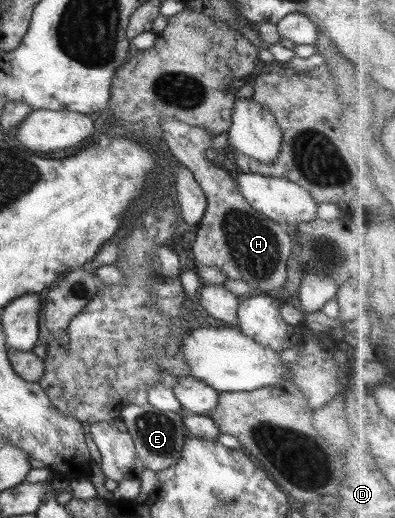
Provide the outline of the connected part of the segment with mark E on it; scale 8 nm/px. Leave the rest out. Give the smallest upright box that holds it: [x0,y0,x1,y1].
[119,402,188,472]

